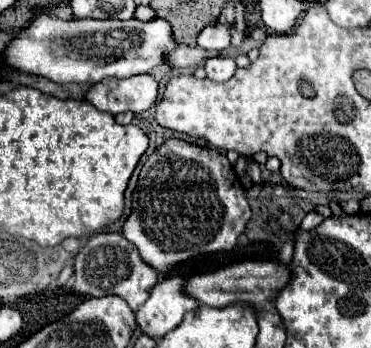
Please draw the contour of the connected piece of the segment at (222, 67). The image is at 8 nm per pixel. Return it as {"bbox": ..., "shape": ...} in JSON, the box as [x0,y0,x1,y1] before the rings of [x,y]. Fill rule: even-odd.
{"bbox":[205,56,235,82],"shape":[[[213,56],[205,62],[207,78],[213,82],[227,82],[235,74],[235,60],[229,56]]]}

